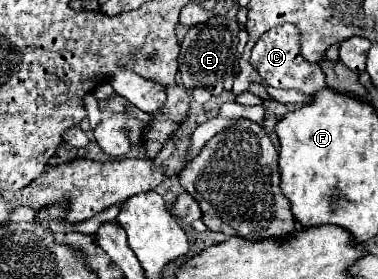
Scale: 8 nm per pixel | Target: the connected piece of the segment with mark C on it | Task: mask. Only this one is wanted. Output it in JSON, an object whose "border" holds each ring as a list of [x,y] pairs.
{"border":[[[283,24],[283,26],[277,26],[269,32],[265,32],[259,42],[253,46],[253,52],[251,52],[251,64],[253,68],[261,74],[261,78],[265,78],[269,82],[269,86],[273,88],[295,88],[303,94],[315,94],[319,92],[321,88],[325,88],[325,76],[323,76],[323,70],[319,64],[309,64],[301,58],[301,52],[299,52],[299,30],[297,26],[293,24]]]}

